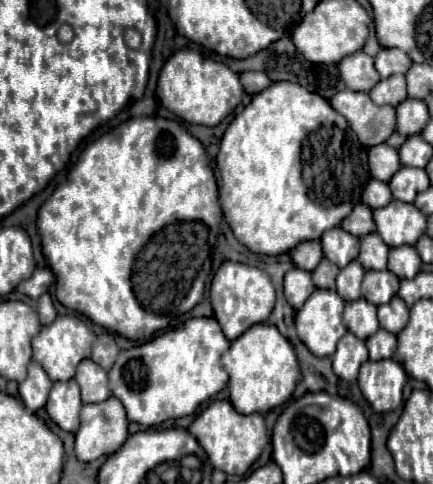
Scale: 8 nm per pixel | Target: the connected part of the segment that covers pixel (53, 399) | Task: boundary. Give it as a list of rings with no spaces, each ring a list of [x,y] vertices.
[[[75,380],[67,382],[55,382],[49,400],[47,400],[47,414],[49,418],[67,432],[77,432],[79,428],[79,412],[81,412],[81,394],[79,384]]]

